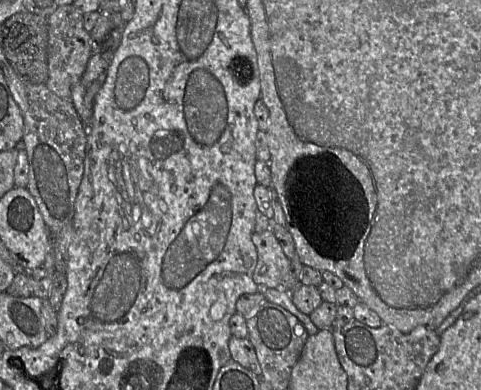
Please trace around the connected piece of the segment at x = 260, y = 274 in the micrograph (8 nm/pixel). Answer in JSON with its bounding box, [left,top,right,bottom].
[251,228,290,288]

